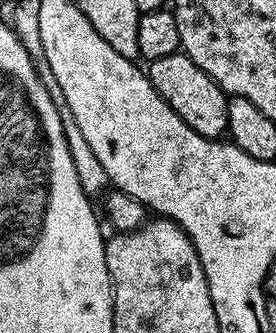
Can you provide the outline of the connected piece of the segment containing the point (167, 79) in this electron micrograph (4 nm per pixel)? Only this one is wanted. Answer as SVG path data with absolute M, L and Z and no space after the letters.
M177 53L170 57L158 57L147 64L146 74L148 80L154 85L154 89L198 133L207 139L220 139L228 130L228 100L229 96L224 94L224 90L194 65L190 57L183 53Z

